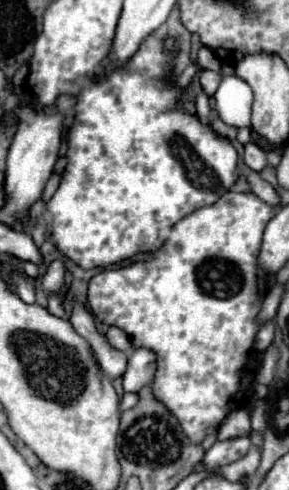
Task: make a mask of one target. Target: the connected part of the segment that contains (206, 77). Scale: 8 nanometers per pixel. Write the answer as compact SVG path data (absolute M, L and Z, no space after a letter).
M201 71L201 73L199 73L199 83L201 83L203 91L205 91L209 97L213 97L213 93L217 91L219 81L221 81L221 75L215 73L215 71Z

